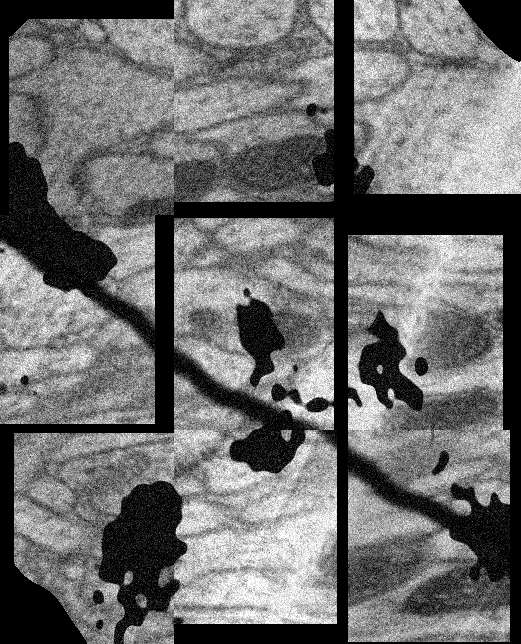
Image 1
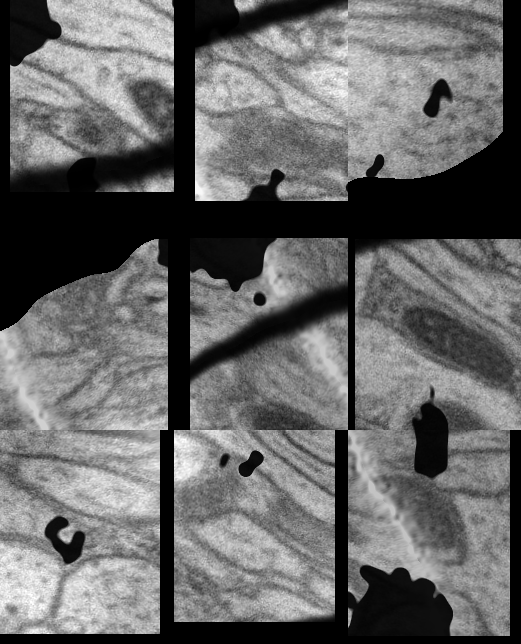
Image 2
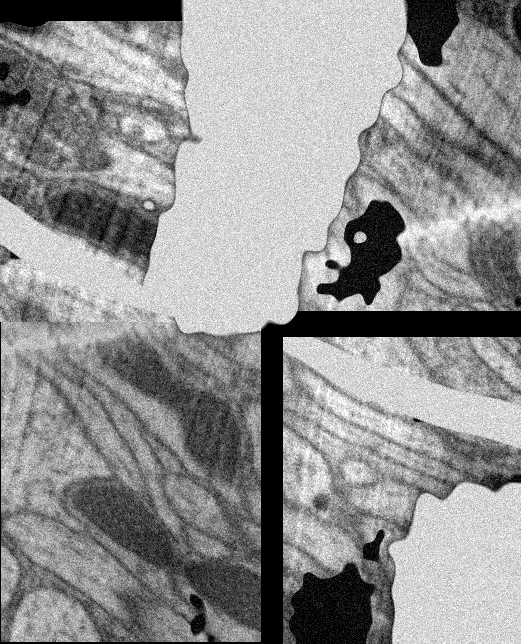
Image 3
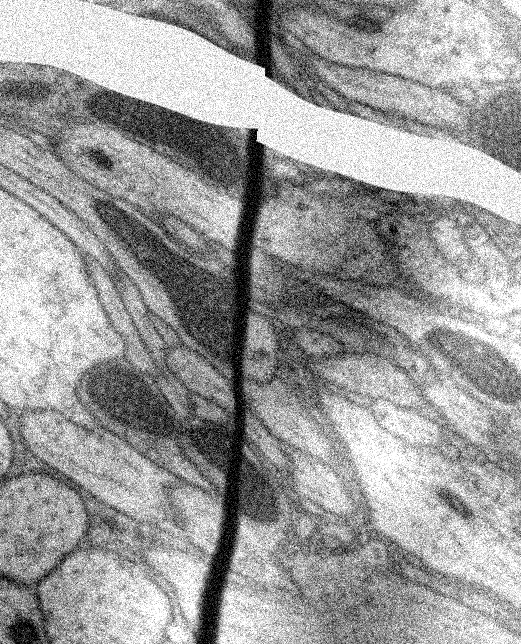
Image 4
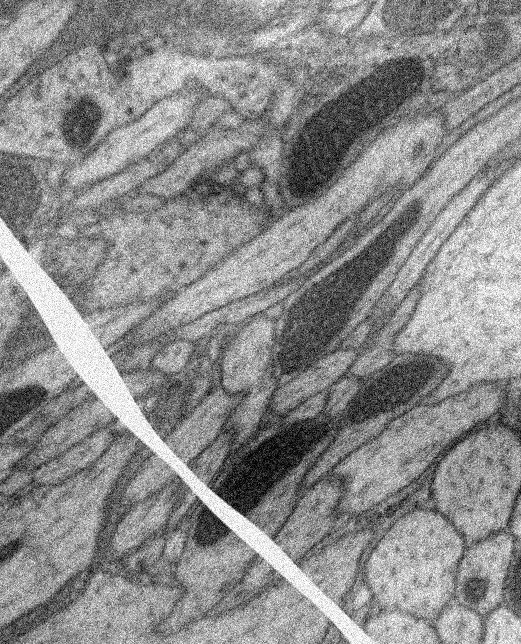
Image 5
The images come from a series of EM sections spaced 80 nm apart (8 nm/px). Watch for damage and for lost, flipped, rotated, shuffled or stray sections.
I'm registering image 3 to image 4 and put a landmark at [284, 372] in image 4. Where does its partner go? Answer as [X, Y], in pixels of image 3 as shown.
[343, 515]

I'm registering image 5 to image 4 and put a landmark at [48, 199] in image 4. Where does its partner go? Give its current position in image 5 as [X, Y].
[462, 196]

